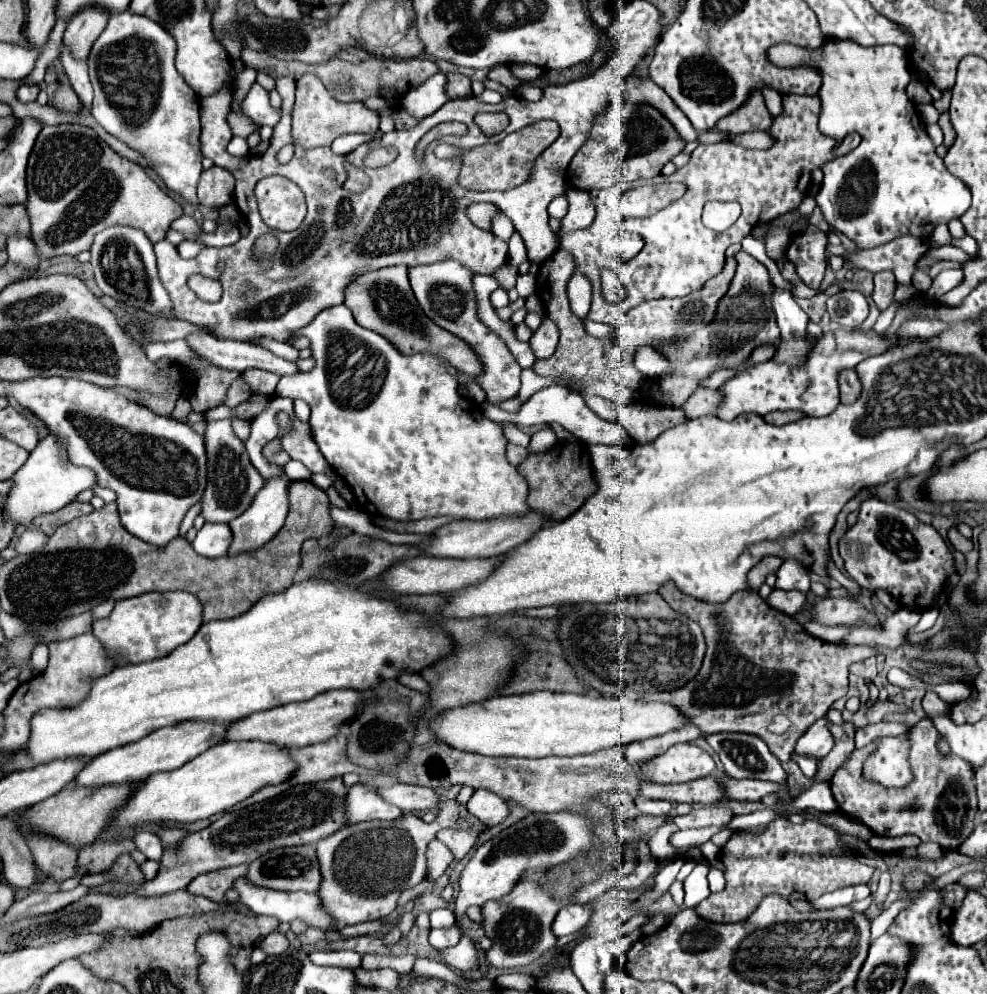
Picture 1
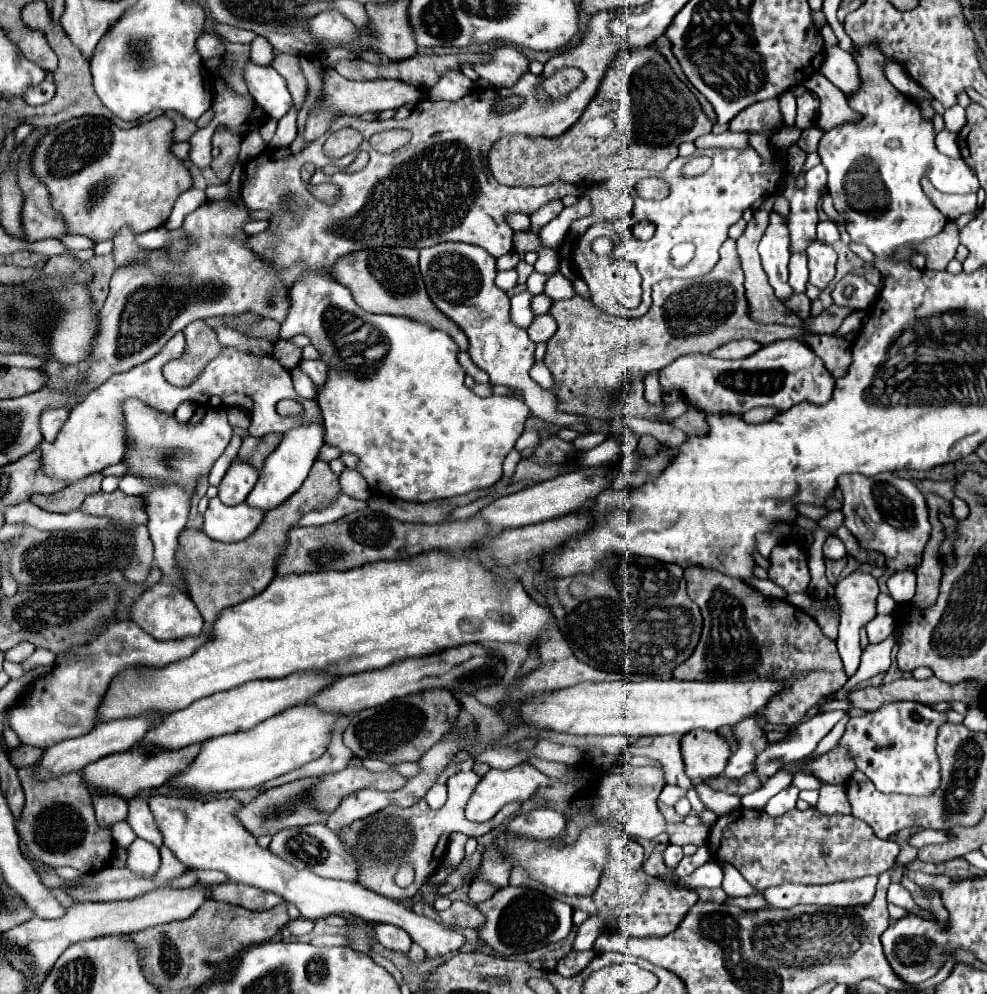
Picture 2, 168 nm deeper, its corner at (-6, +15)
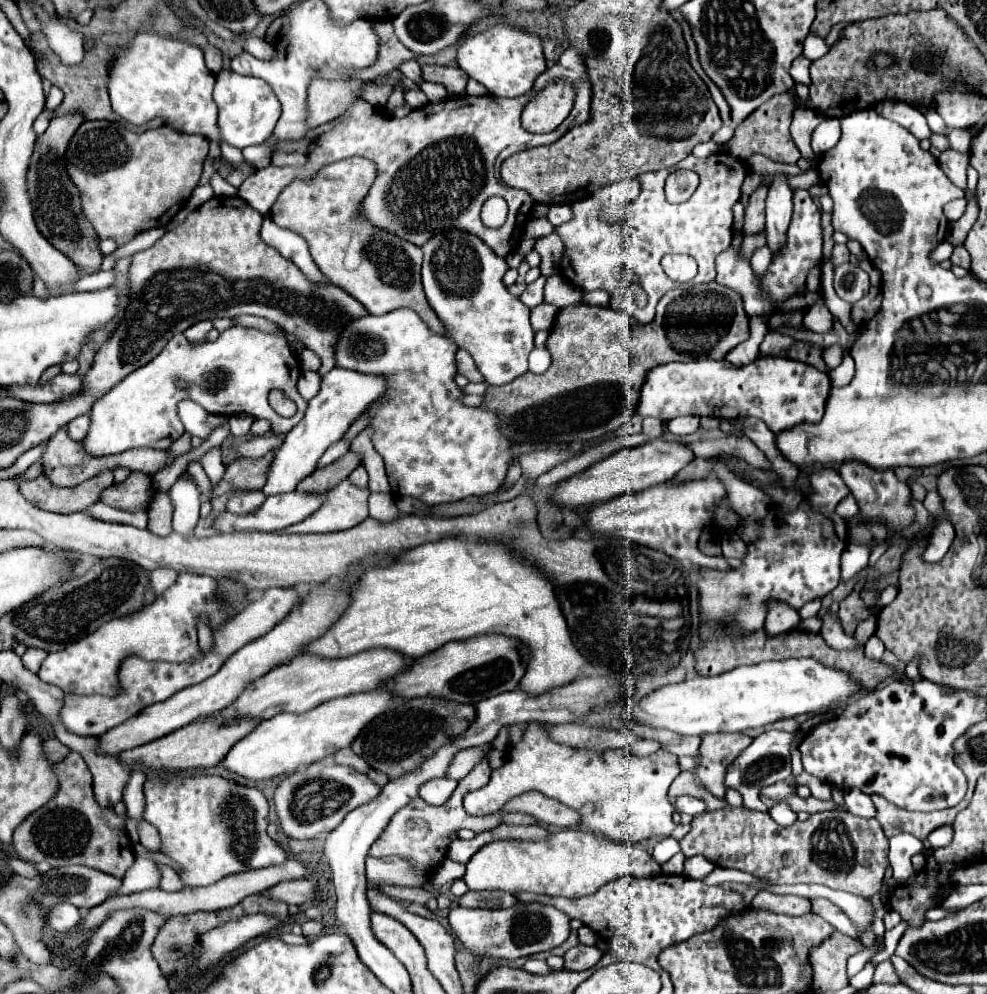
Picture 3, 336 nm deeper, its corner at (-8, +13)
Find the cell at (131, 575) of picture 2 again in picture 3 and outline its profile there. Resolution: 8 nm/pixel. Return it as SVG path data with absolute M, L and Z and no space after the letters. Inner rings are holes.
M156 493L154 501L150 503L150 523L148 531L165 537L172 533L172 513L174 505L168 499L168 493Z

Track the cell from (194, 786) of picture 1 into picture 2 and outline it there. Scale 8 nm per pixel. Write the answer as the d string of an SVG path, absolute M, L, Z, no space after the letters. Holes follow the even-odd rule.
M296 705L248 731L220 735L216 739L204 741L192 765L174 775L168 783L172 787L192 789L202 795L260 787L270 779L300 769L302 765L318 759L326 751L328 733L332 733L336 721L338 717L318 713L318 709L312 709L312 705Z

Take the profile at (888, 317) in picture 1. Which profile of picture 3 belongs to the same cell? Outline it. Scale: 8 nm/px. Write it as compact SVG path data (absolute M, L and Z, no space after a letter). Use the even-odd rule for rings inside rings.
M830 345L830 347L826 347L822 359L824 359L824 363L828 365L828 371L836 369L836 367L842 363L842 349L840 349L840 345Z

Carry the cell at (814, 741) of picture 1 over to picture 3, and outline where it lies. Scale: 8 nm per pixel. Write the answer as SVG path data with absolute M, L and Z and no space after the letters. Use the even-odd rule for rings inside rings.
M766 731L760 737L754 739L754 743L750 747L746 747L730 765L724 777L724 787L726 789L734 789L744 797L744 805L748 809L756 809L756 811L766 811L764 803L760 801L760 789L774 785L778 781L786 781L786 769L790 767L790 745L792 743L800 743L802 741L802 733L786 733L786 731Z

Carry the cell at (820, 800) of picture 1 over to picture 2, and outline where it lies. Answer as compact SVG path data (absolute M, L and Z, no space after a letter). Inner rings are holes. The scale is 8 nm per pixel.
M786 787L786 789L782 789L778 795L774 795L774 797L766 803L764 811L766 811L770 817L780 817L780 815L788 813L790 809L794 809L796 799L798 799L798 789L796 789L796 787Z

